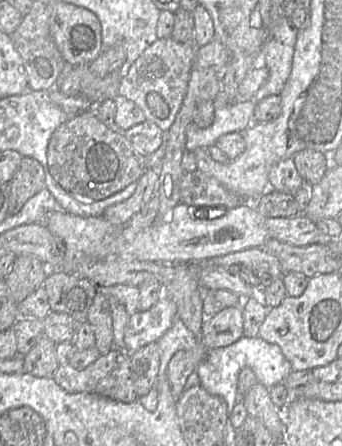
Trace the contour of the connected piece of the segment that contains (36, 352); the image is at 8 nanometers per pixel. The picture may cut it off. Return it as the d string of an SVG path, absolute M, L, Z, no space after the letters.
M42 336L23 356L24 372L35 377L53 377L59 367L56 346L57 344L51 339Z

